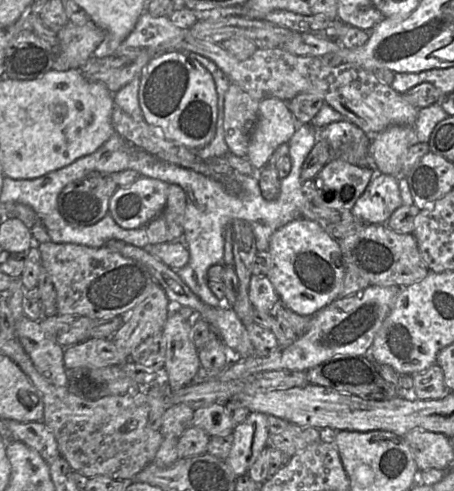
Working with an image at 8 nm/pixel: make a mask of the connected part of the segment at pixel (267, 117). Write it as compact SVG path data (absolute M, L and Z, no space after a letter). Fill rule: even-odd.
M279 98L260 100L258 119L246 156L256 170L264 168L275 149L288 143L296 131L296 119L288 102Z

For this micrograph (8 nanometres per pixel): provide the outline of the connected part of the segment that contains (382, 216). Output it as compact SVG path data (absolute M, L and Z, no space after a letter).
M375 172L351 212L362 223L386 224L392 213L402 205L398 177Z

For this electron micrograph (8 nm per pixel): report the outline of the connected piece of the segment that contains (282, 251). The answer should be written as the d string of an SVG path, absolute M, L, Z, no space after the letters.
M299 217L277 229L270 238L267 278L292 311L312 316L339 297L345 266L339 242L318 223Z

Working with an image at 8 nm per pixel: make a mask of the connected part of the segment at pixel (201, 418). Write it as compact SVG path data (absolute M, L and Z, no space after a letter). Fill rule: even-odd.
M212 403L195 409L191 425L202 429L210 437L233 433L236 426L227 414L224 403Z

